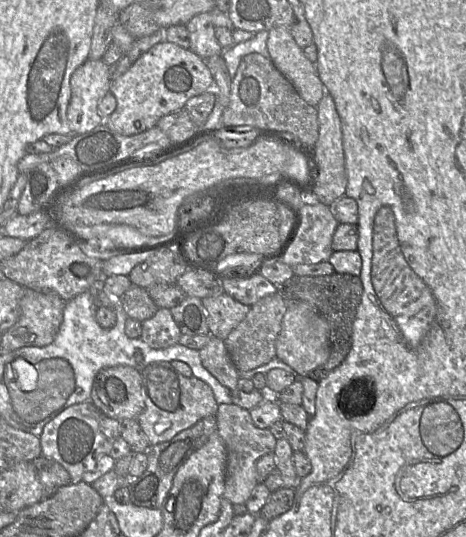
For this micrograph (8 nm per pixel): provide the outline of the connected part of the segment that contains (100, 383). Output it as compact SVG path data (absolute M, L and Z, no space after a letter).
M126 365L101 369L94 378L90 400L110 418L137 419L145 408L140 372Z

